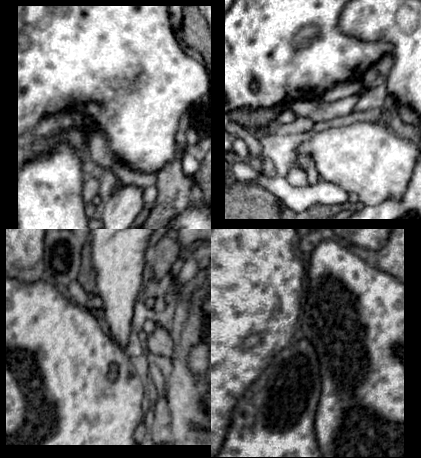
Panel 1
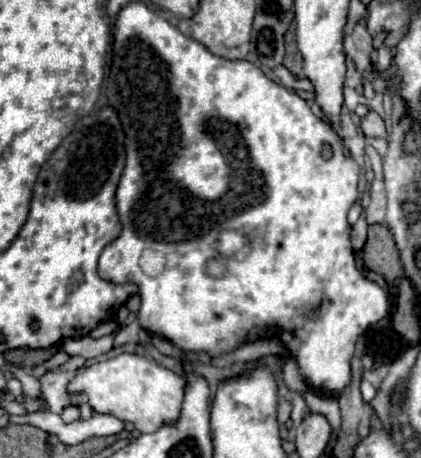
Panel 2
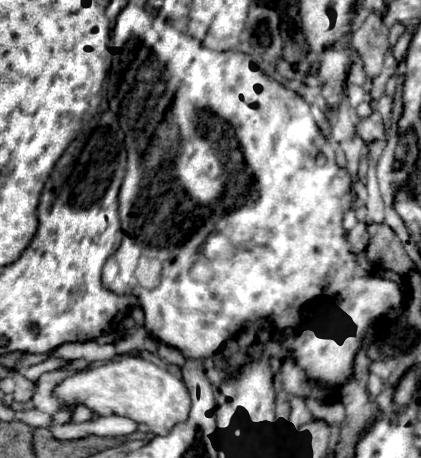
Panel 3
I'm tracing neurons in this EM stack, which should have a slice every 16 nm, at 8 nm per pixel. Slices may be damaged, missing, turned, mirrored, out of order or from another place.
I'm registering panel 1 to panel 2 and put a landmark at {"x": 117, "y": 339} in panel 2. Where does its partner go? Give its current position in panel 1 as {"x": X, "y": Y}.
{"x": 358, "y": 104}

